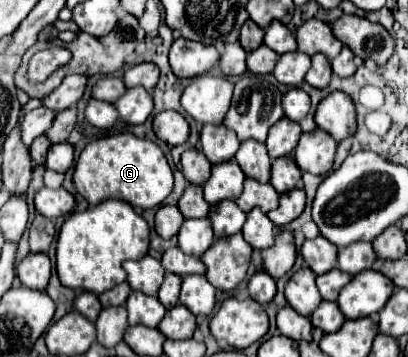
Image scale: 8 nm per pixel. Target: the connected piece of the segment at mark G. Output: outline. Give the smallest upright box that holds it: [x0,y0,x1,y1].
[73,133,173,209]

